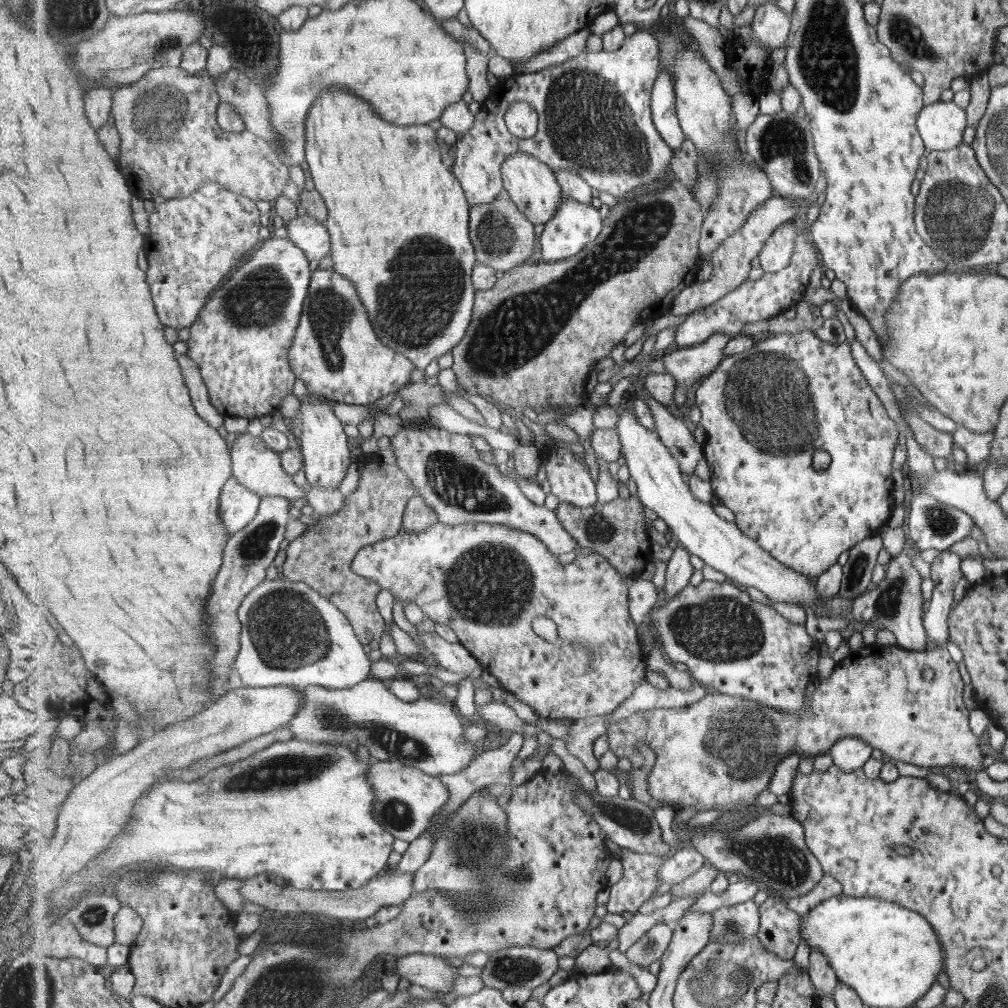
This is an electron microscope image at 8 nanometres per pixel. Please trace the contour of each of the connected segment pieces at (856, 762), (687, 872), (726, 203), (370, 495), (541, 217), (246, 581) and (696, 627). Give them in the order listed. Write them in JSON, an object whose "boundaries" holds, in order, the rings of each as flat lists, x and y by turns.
{"boundaries":[[[853,736,843,738,836,742,829,750,833,763,837,764,841,770,855,772,866,765,873,754,873,746,865,742,863,738]],[[690,846,686,849,675,850,659,870,659,879,663,883,679,884,701,870,705,860,706,857,701,852]],[[651,30,659,39,660,54,663,58,660,72,667,70,677,77,675,84,675,106,681,130,685,132,685,139,695,144,697,157,710,161,718,167,719,197,709,206,699,238,701,256,714,254,731,236,734,236,747,222,751,214,764,202,773,198,774,186,763,168,750,160,749,155,743,154,736,139,736,124,733,114,733,102,727,90,721,84,717,72,707,64,703,54,696,47,695,38,687,38,683,32,669,32]],[[376,453,364,457,359,471,359,484,356,490,345,498,343,510,331,516,321,517,319,522,308,526,302,535,289,542,282,575,290,581,305,582,334,603,350,620,360,642,369,645,373,640,379,642,387,630,385,620,377,610,377,596,383,589,373,581,356,574,352,564,362,548,398,536,399,528,404,526,403,517,406,516,407,503,417,494,417,488,399,466,382,462]],[[526,153,513,154,502,165,502,177,505,185,505,193,517,204,527,218,535,224,546,225,562,205,565,197,562,186,559,184,555,172,541,159]],[[264,496,261,499,261,506,257,511,257,516,249,526,243,528,243,530,230,536,227,546,225,548,225,556,223,556,222,569,219,571,217,579,213,582,212,594,208,601,207,611,210,615,208,619,209,624,209,635,212,638,212,644,217,644,216,648,218,652,211,662,213,667,213,682,211,682,211,693,215,693,215,697,223,698,227,692,230,692,238,684,236,677,235,661,237,661,240,650,242,649,242,638,243,624,239,621,238,611,242,606,242,603,246,601,246,597,259,585,265,582,267,569,273,566,273,560,281,548,281,542,285,538,285,530,287,530,287,522,292,517,289,514,289,502,290,499,285,497,276,496]],[[705,580,700,586,690,584,668,604,655,608,638,631,644,638,642,650,646,658,650,652,653,654,656,645,670,661,685,664,692,680,697,679,719,693,757,701,788,714,802,714,799,711,805,706,807,684,815,679,813,674,819,670,821,660,820,644,810,636,806,626,790,622,773,606,755,602,747,592,724,582]]]}

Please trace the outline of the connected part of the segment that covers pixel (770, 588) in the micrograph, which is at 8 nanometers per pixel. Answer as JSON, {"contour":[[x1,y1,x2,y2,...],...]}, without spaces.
{"contour":[[619,408,621,413,616,423,619,440,623,444,623,460,632,480,636,483,638,496,645,507,652,509,672,530,672,537,678,544,685,547,691,554,700,557,727,578,745,587,753,587,764,593,773,603,803,603,811,609,821,607,832,614,829,618,848,620,854,626,851,616,851,600,844,600,839,594,833,599,825,600,818,594,816,582,809,582,806,575,785,566,771,552,749,535,746,535,736,521,725,521,717,516,709,501,701,501,695,497,690,486,683,480,682,467,679,459,671,453,659,433,648,429,639,422,635,414]]}

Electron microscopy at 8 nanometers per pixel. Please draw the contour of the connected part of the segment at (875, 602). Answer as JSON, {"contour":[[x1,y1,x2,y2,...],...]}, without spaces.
{"contour":[[908,542,899,556,893,556,885,566,885,577,879,585,874,585,868,593,855,600,855,620,857,627,871,618,877,618,880,628,887,629,895,637,896,647,919,653,926,651,925,634,921,628,922,595,919,589,920,576,911,565,912,555,918,549]]}

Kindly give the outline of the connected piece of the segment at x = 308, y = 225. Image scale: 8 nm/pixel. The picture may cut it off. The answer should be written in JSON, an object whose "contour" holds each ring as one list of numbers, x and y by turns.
{"contour":[[309,214,298,215,284,223,284,228,286,237,305,251,311,264,319,264,323,258,331,257,332,239,325,223]]}

